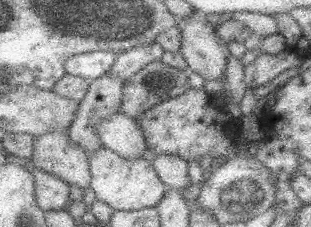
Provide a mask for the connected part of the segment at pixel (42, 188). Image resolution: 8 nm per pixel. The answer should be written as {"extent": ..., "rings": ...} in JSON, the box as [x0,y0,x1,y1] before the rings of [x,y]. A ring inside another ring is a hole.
{"extent":[16,157,71,211],"rings":[[[33,157],[17,158],[16,160],[18,164],[26,164],[26,168],[30,168],[30,171],[34,173],[38,205],[43,211],[59,211],[69,206],[71,188],[62,177],[37,167]]]}

